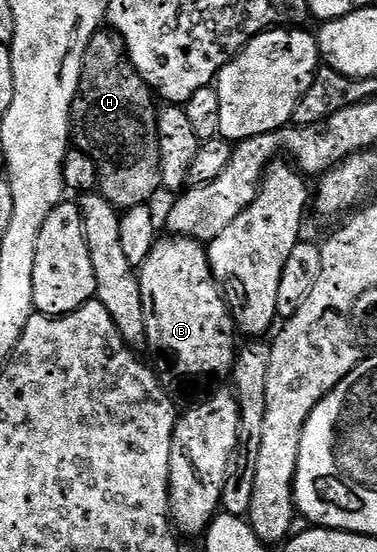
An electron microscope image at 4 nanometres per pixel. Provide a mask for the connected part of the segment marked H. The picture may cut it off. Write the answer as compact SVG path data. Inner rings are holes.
M108 28L97 30L82 60L80 83L72 105L70 142L94 160L98 168L98 193L121 212L151 203L156 190L161 189L157 113L154 91L128 59L122 36Z

